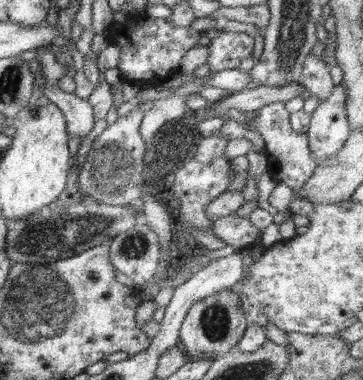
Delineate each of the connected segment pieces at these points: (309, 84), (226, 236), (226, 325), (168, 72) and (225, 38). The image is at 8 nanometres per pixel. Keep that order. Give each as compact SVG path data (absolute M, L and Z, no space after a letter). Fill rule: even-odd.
M310 53L302 70L302 77L298 83L302 84L312 96L316 96L319 103L326 101L334 93L337 85L332 81L330 67L322 59Z
M235 213L223 216L213 222L213 234L224 240L228 246L239 251L253 247L260 242L261 233L250 222L248 217L239 217Z
M227 288L198 301L190 307L182 323L179 340L186 355L191 359L208 358L213 360L237 349L239 340L244 336L248 322L245 312L241 309L242 301L238 299L237 292Z
M130 14L122 22L110 25L110 44L120 47L118 70L122 80L152 82L154 89L172 79L172 69L178 68L188 50L198 46L200 33L192 28L173 26L169 18L150 18Z
M232 31L211 34L206 64L210 67L211 73L236 70L254 50L254 38L248 34Z

